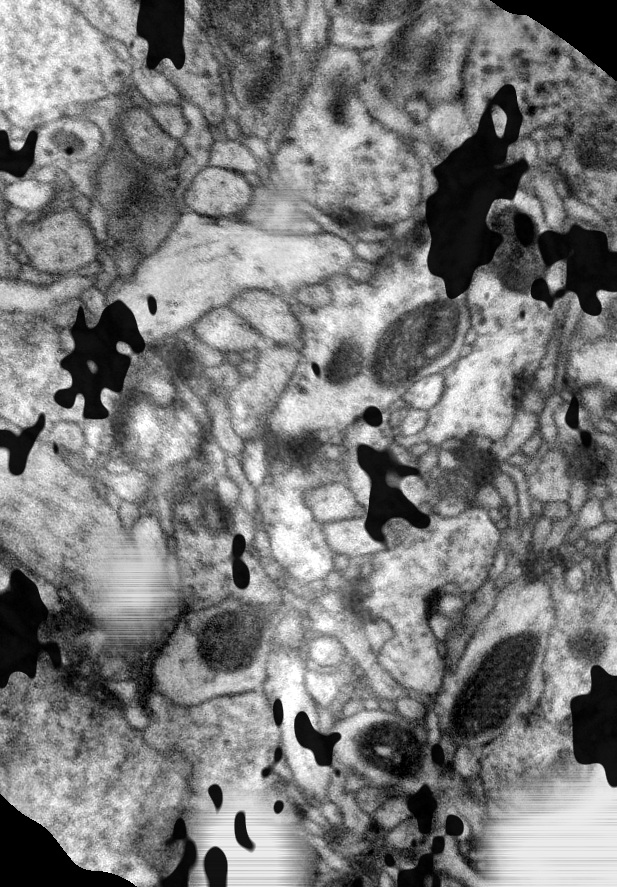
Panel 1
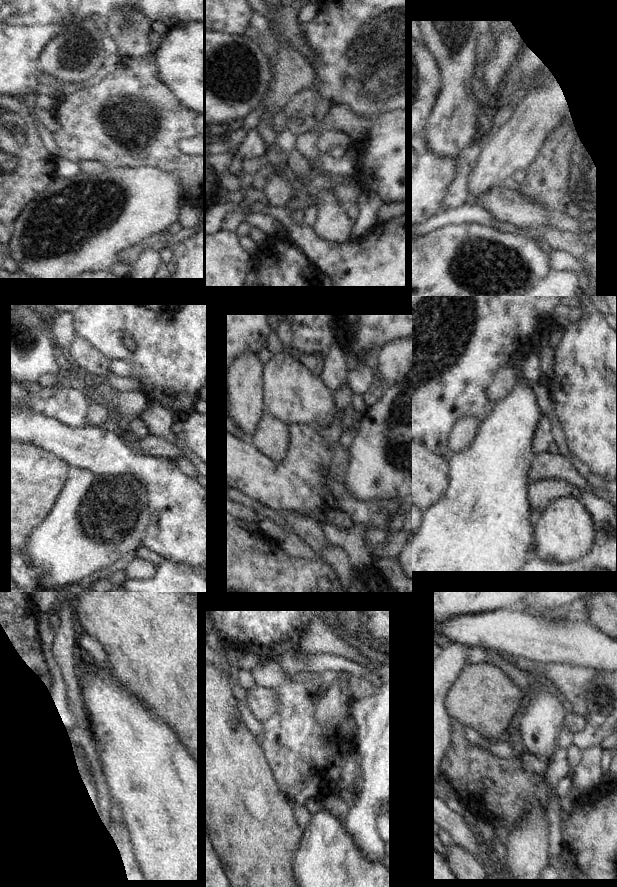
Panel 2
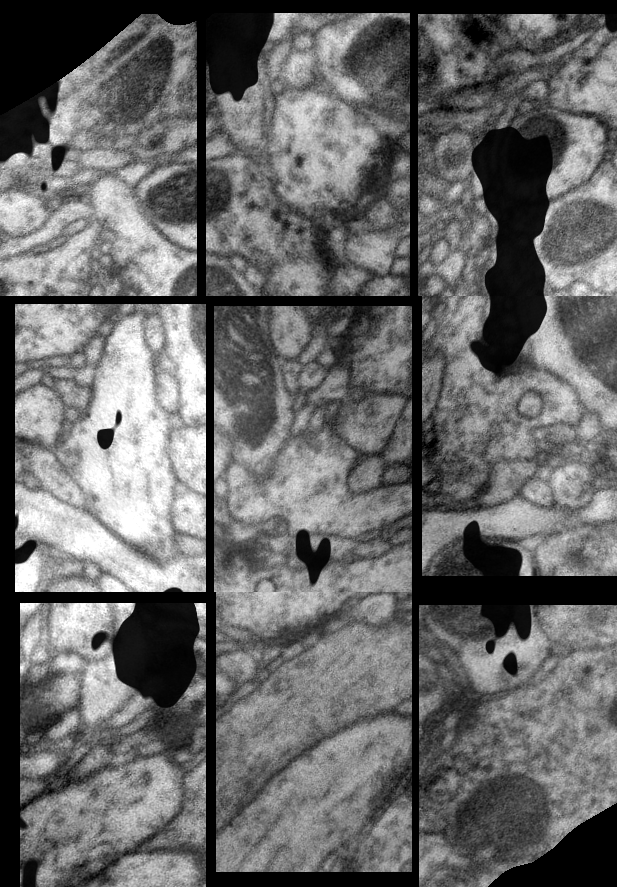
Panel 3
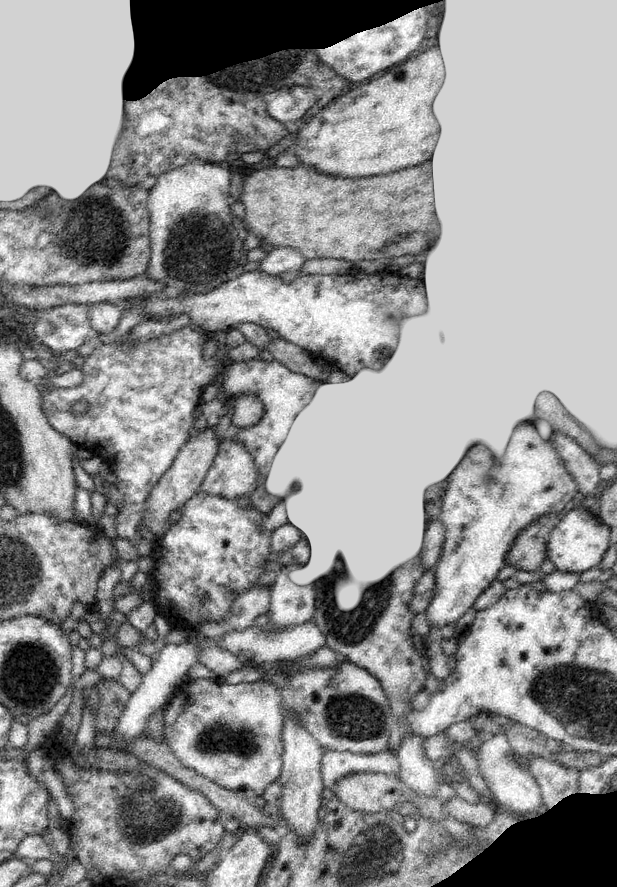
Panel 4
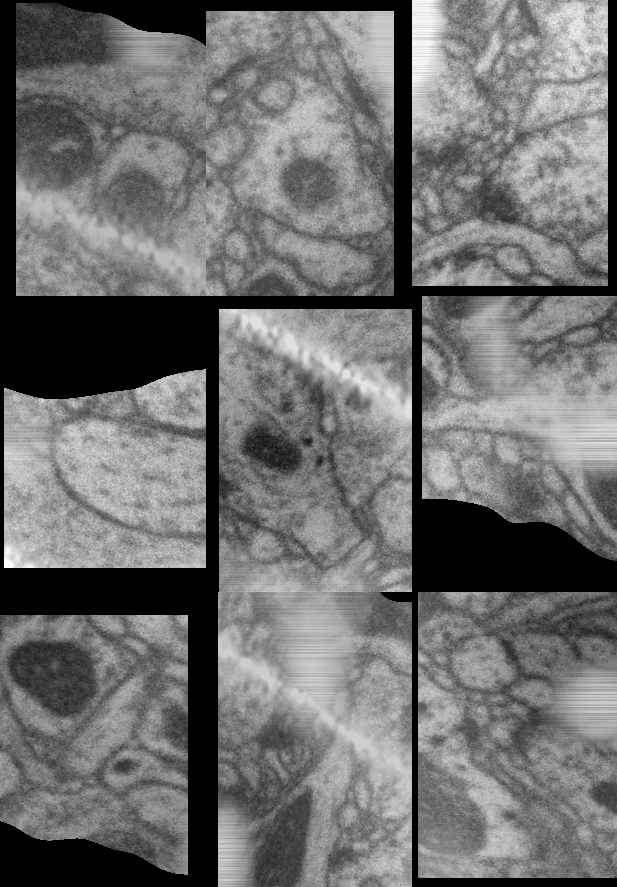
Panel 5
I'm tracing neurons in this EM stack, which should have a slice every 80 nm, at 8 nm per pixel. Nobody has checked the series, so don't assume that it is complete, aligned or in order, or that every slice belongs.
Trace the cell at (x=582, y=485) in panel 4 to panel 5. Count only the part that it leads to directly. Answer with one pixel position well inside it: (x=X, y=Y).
(x=336, y=582)

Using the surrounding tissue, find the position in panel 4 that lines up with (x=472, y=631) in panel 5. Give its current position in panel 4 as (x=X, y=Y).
(x=551, y=524)

